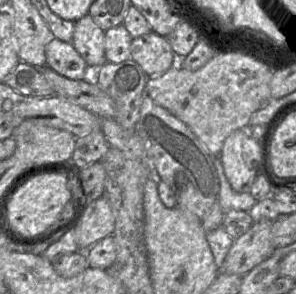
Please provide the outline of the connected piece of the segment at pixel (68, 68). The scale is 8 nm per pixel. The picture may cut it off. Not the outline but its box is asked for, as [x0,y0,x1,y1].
[46,38,93,80]

